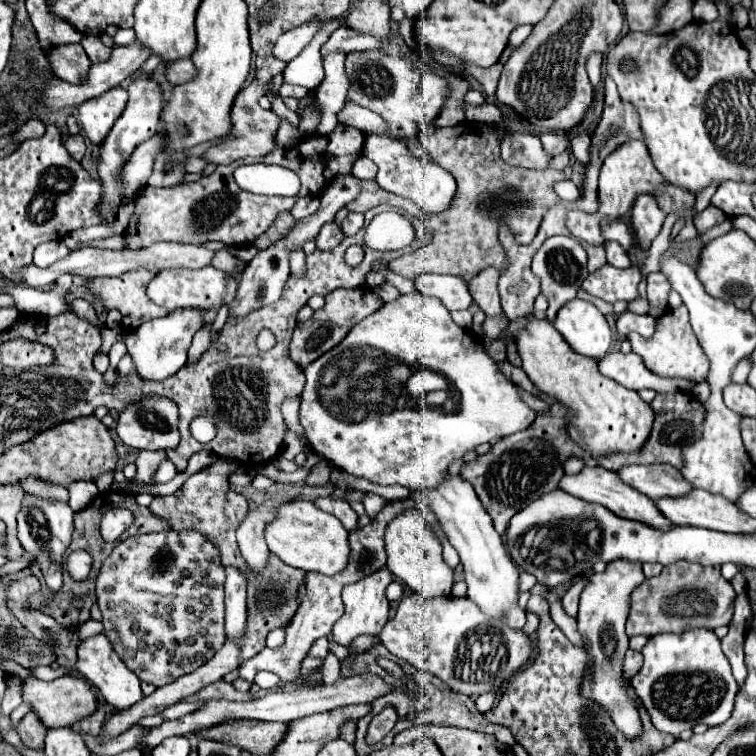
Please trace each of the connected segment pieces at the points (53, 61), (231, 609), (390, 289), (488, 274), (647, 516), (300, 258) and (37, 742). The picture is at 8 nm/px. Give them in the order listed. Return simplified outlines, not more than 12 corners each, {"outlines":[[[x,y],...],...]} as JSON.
{"outlines":[[[81,44],[43,50],[53,74],[79,82],[91,60]],[[225,566],[225,632],[239,638],[247,622],[247,580]],[[391,284],[373,288],[383,302],[393,302],[399,298],[399,290]],[[483,270],[469,288],[491,318],[505,314],[499,304],[497,270]],[[601,466],[565,474],[559,488],[621,518],[673,526],[653,500]],[[297,250],[291,256],[291,276],[305,274],[305,254]],[[25,714],[17,726],[21,742],[43,750],[47,728],[35,714]]]}

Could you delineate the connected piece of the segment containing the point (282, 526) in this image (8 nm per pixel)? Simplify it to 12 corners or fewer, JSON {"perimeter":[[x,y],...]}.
{"perimeter":[[307,500],[277,508],[269,550],[305,572],[337,574],[349,532]]}

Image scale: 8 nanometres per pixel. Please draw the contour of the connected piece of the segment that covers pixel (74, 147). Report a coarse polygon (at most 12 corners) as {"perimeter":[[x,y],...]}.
{"perimeter":[[81,134],[69,136],[65,148],[73,158],[85,154],[85,140]]}

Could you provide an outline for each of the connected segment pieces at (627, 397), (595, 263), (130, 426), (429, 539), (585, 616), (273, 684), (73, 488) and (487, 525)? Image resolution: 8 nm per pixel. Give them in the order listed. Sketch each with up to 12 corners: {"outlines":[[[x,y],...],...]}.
{"outlines":[[[545,316],[515,334],[533,384],[597,456],[641,448],[653,410]],[[605,244],[585,246],[589,272],[599,270],[605,260]],[[141,396],[117,418],[131,448],[179,444],[179,408],[171,398]],[[405,508],[385,528],[387,568],[421,598],[449,596],[453,570]],[[609,562],[579,602],[593,662],[579,694],[627,738],[643,736],[623,674],[629,596],[641,566]],[[259,672],[255,684],[261,690],[273,690],[279,676],[273,672]],[[95,482],[69,486],[69,506],[85,510],[97,494]],[[461,476],[427,494],[485,614],[525,626],[519,570]]]}

